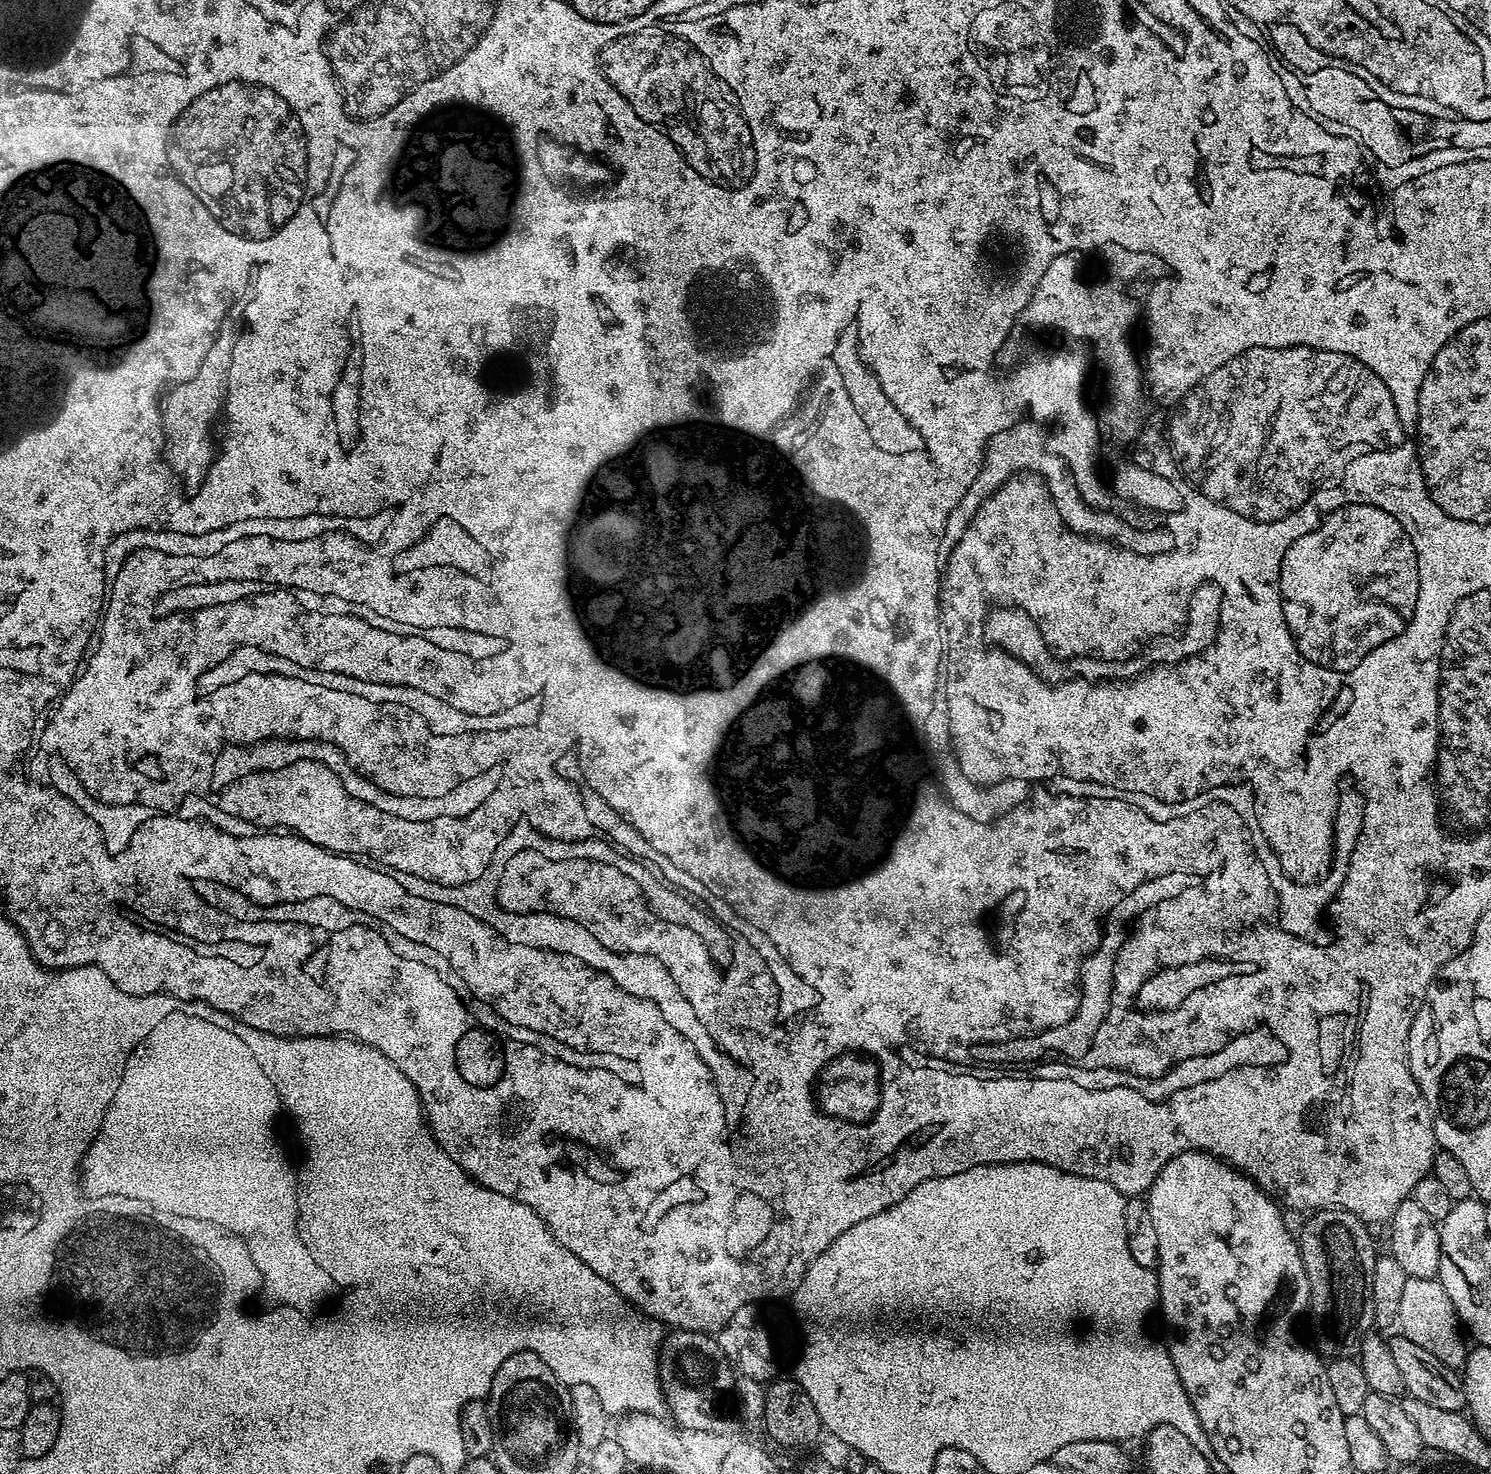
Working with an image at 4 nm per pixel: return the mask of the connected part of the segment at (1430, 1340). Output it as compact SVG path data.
M1410 1276L1406 1287L1402 1289L1402 1302L1400 1303L1400 1315L1398 1317L1399 1331L1410 1342L1418 1342L1425 1350L1434 1354L1438 1362L1457 1370L1463 1369L1468 1352L1460 1341L1462 1325L1460 1316L1454 1310L1454 1302L1450 1302L1450 1294L1441 1286L1439 1279L1414 1278Z

